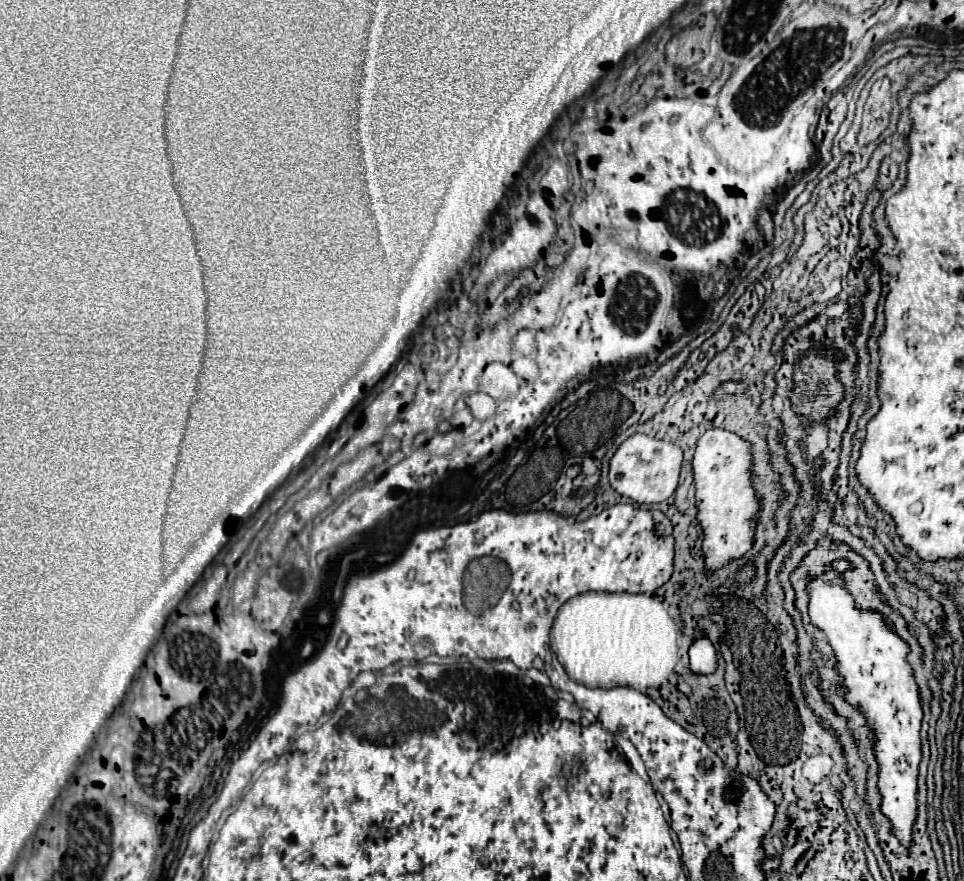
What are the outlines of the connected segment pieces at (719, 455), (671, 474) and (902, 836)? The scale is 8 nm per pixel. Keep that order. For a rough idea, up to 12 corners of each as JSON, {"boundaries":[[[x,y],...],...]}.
{"boundaries":[[[706,430],[694,454],[706,568],[750,550],[750,444]],[[632,434],[608,482],[638,504],[676,492],[680,446]],[[848,560],[806,584],[842,698],[874,734],[880,810],[914,846],[922,700],[910,646]]]}

